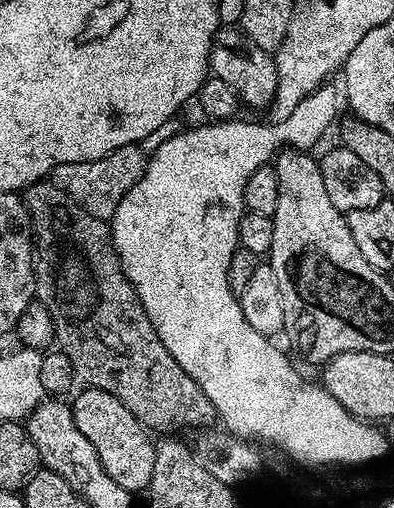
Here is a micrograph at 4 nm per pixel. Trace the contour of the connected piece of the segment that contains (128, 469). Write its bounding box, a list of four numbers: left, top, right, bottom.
[70,386,155,492]

